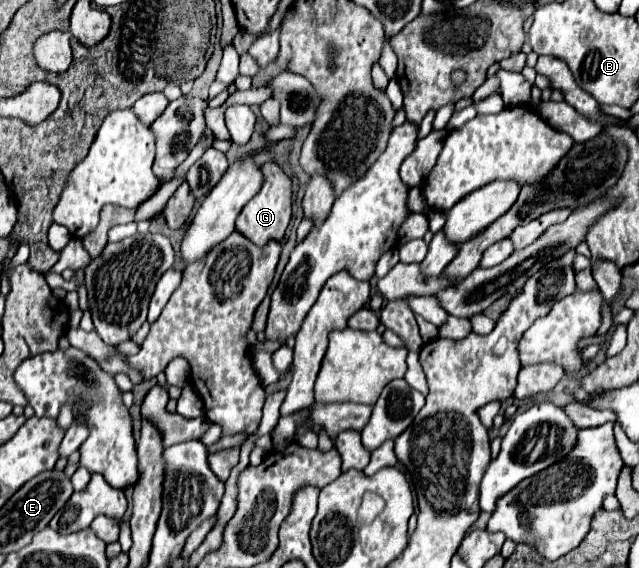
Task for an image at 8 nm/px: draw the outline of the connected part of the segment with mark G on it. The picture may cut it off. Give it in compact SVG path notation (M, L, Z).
M270 162L262 166L262 174L264 174L264 186L262 186L260 194L256 194L242 208L242 212L236 220L236 232L246 236L256 246L264 246L270 240L280 242L284 238L286 228L290 224L290 218L292 218L292 182L290 182L290 178L282 172L280 166L270 164Z

